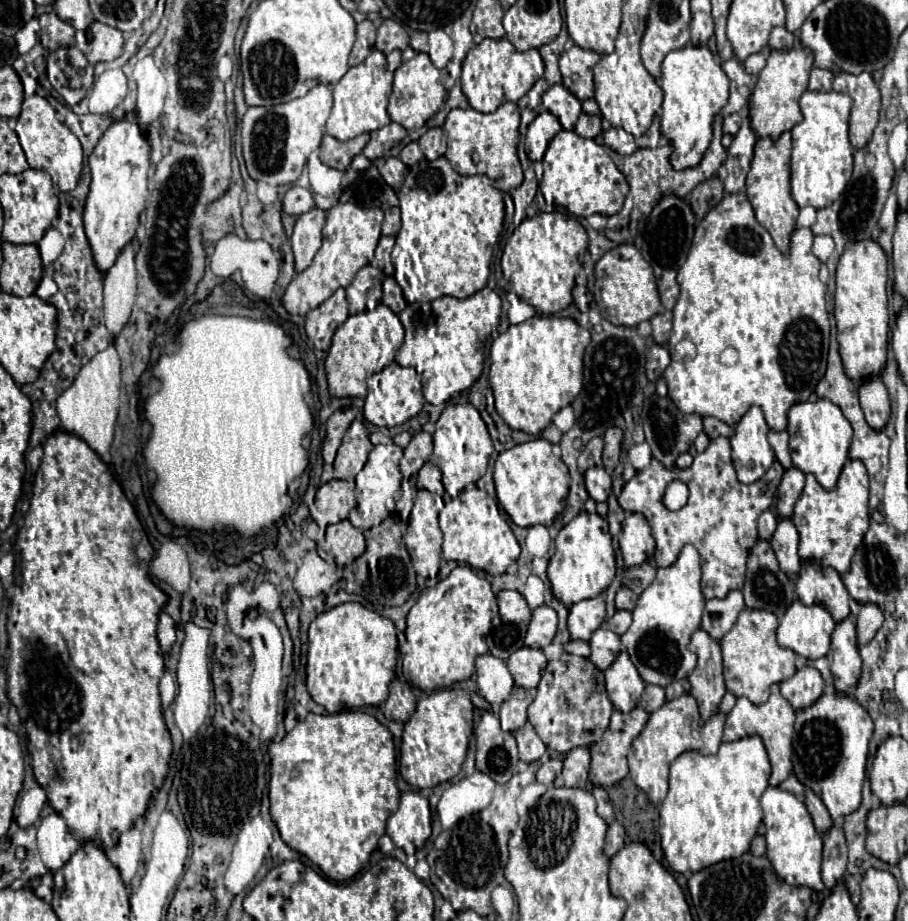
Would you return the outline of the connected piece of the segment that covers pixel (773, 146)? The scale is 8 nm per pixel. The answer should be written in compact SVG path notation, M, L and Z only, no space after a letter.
M782 133L778 141L772 139L758 139L754 147L754 159L752 167L746 179L746 193L754 207L758 223L762 223L768 233L772 235L776 247L788 255L790 249L790 235L796 229L796 217L798 217L798 205L790 195L790 151L792 151L792 139L790 133Z

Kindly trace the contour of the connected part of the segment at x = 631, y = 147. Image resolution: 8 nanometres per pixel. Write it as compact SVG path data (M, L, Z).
M612 127L604 133L604 143L620 155L632 155L638 149L636 139L630 133L626 133L624 129L616 129L616 127Z

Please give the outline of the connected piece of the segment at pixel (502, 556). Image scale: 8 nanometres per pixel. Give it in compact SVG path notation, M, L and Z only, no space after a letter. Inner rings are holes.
M468 485L460 495L458 499L452 499L450 503L446 503L446 507L440 511L440 526L438 519L438 527L442 533L444 533L444 543L442 543L442 557L446 561L458 561L458 563L466 563L474 569L480 569L488 575L502 575L520 555L520 545L508 525L508 521L500 515L500 509L498 509L498 503L494 499L488 497L486 491L478 489L476 485Z

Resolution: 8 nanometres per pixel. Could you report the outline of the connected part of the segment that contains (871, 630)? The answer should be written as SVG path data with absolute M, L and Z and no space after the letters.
M860 605L860 611L858 611L858 619L856 619L856 635L858 635L858 641L864 645L868 643L876 631L882 627L882 621L884 621L884 615L880 611L878 605Z

